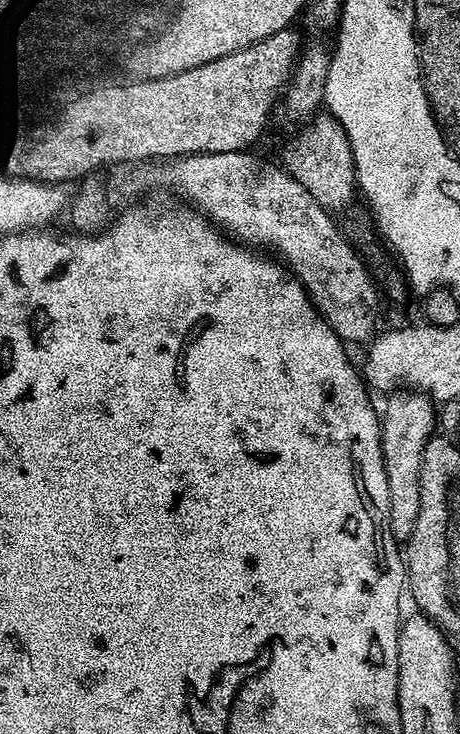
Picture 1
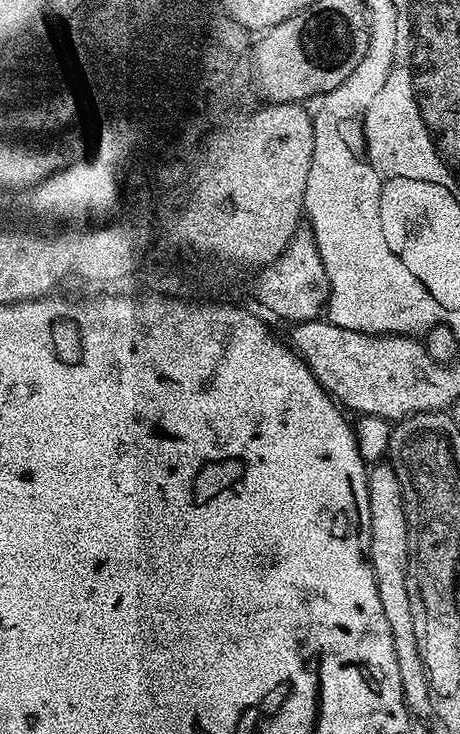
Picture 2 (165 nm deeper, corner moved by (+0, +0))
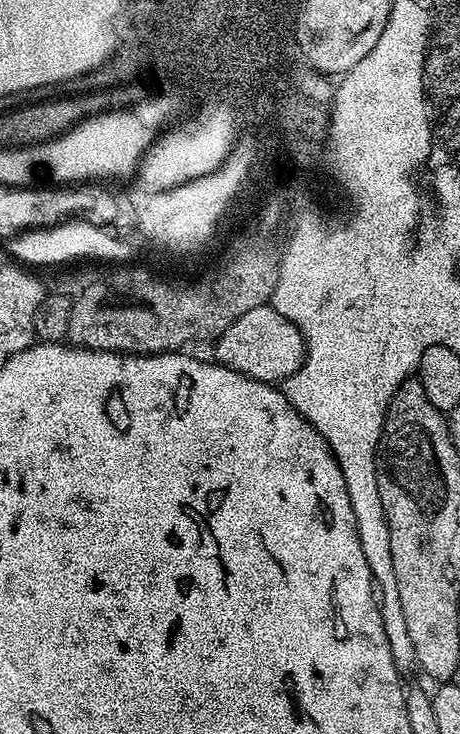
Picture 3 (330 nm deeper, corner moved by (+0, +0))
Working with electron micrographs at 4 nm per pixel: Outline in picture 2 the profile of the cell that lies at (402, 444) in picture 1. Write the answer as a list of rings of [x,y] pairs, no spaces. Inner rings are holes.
[[[380,462],[369,471],[368,497],[370,498],[370,562],[374,570],[374,582],[378,586],[378,598],[382,602],[382,614],[390,625],[390,638],[394,638],[394,658],[398,658],[398,674],[402,678],[404,701],[413,717],[432,716],[432,695],[428,685],[426,666],[418,650],[418,637],[414,635],[414,617],[410,611],[410,594],[406,591],[406,574],[410,558],[410,530],[408,511],[404,509],[404,491],[395,467]]]

